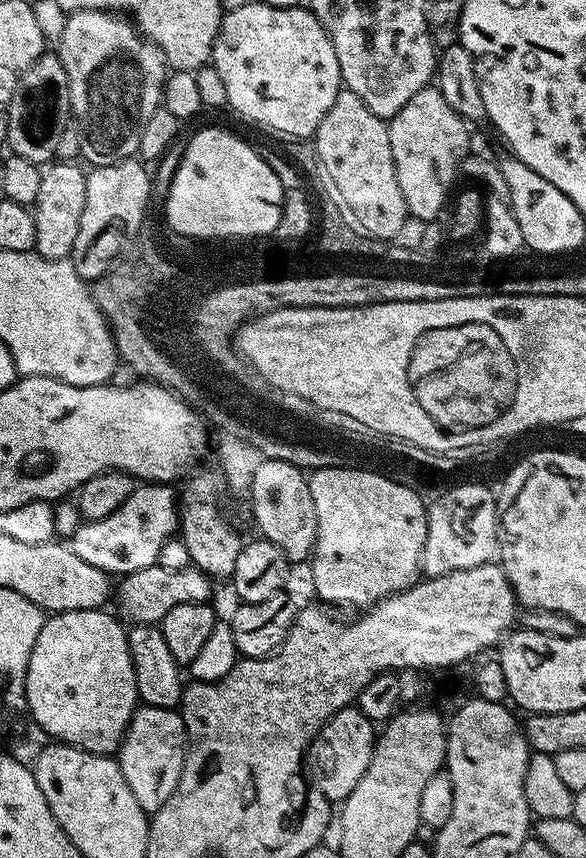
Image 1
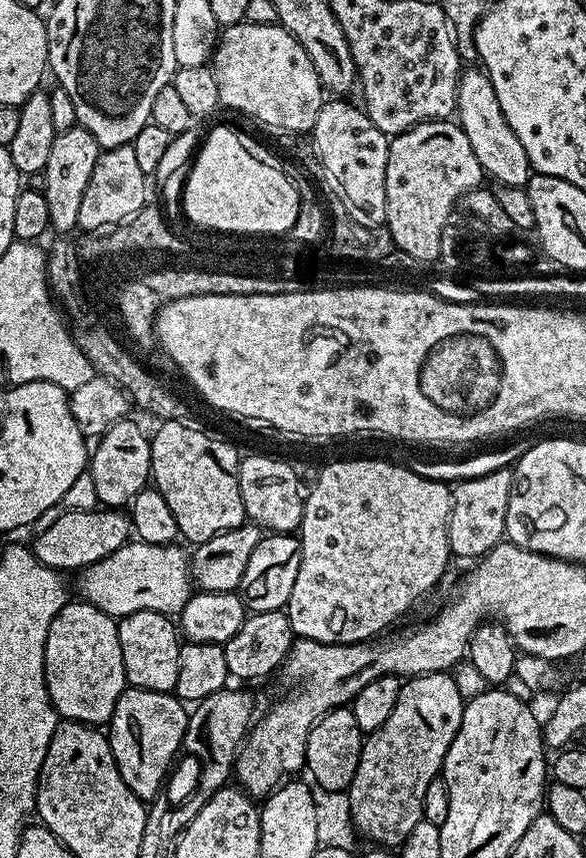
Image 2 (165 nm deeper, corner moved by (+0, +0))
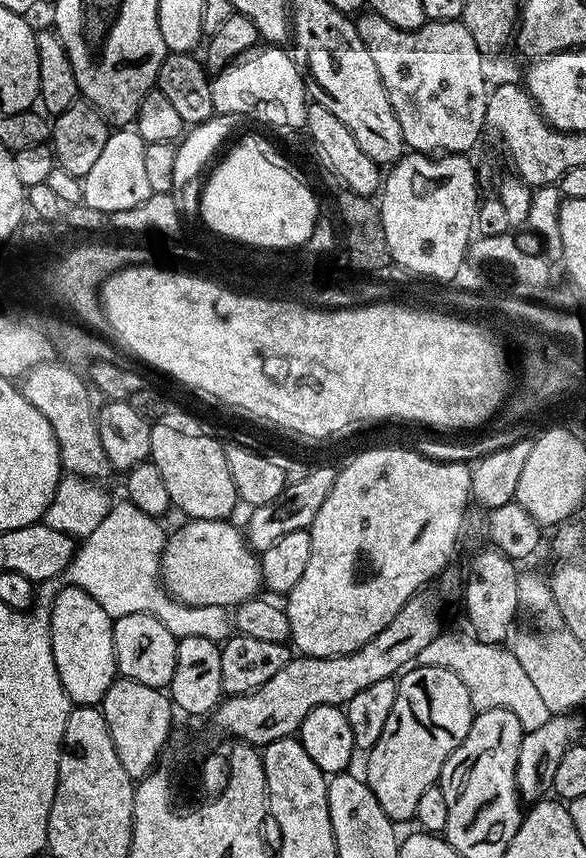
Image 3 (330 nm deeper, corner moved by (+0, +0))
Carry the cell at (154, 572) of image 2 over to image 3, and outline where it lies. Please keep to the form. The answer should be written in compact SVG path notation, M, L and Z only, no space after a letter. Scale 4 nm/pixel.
M188 520L164 541L160 579L168 594L190 606L231 609L261 591L261 557L253 552L243 531L228 520Z

